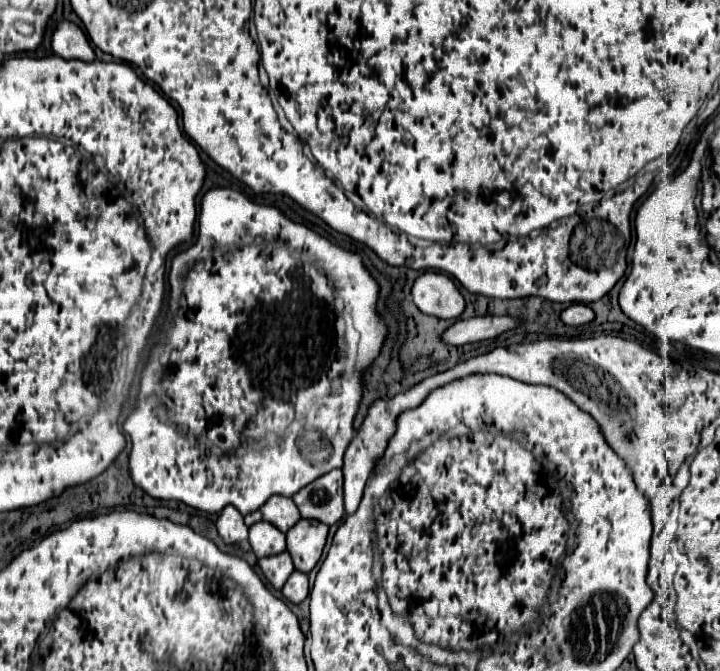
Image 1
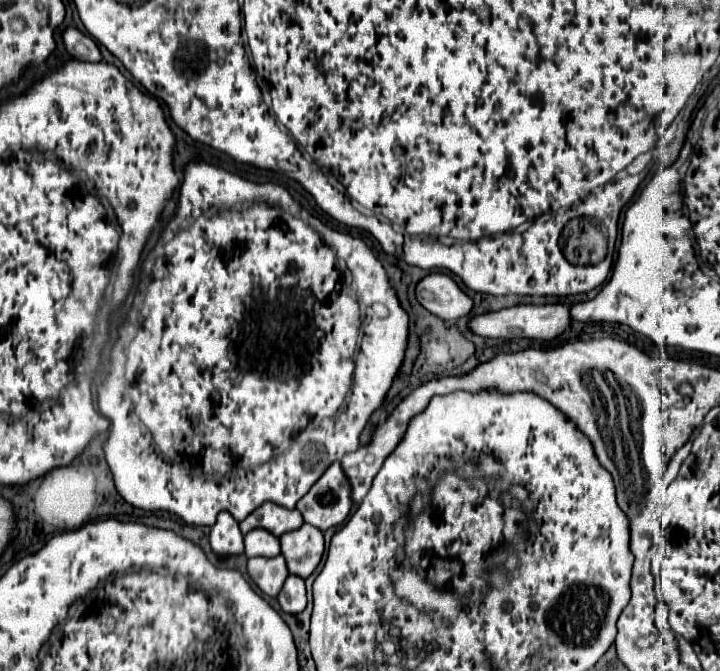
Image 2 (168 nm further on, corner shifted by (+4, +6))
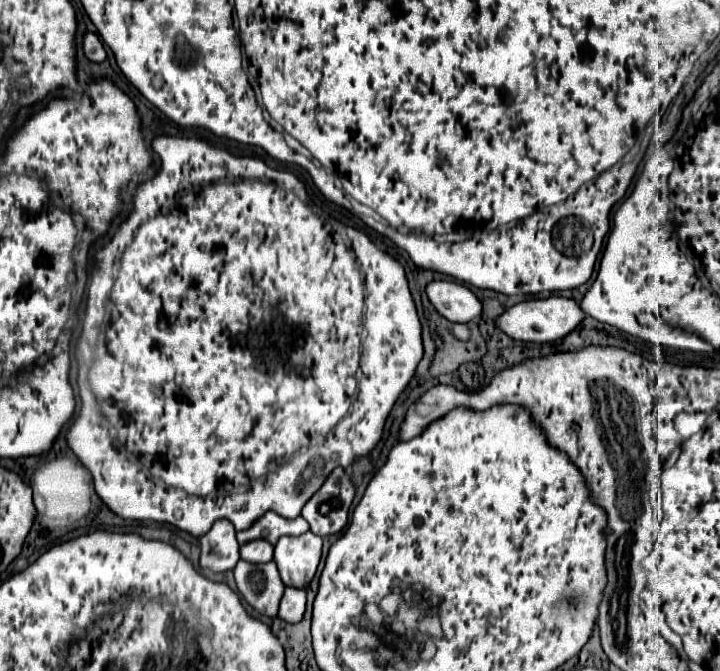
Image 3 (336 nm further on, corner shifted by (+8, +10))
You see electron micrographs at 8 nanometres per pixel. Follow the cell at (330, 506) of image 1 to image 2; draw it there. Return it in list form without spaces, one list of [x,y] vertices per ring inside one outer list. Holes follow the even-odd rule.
[[[335,461],[311,487],[307,497],[297,503],[305,523],[321,531],[341,525],[347,519],[351,507],[351,485],[339,461]]]

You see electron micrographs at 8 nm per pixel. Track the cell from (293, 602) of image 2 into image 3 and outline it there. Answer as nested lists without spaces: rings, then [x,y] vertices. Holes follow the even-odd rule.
[[[285,587],[283,599],[279,603],[279,617],[287,623],[301,621],[305,613],[305,589],[297,587]]]

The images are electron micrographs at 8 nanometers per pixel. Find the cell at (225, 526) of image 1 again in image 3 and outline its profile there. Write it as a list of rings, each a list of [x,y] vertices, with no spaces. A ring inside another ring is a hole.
[[[217,519],[213,527],[199,539],[201,543],[201,569],[215,573],[229,571],[239,561],[239,543],[235,539],[235,527],[227,519]]]

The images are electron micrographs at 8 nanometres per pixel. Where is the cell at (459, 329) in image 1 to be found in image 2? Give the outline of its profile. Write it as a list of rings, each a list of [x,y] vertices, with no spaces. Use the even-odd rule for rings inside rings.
[[[563,303],[515,305],[515,307],[507,307],[507,309],[495,311],[495,313],[477,315],[469,323],[473,333],[477,333],[481,337],[499,337],[499,339],[517,339],[517,337],[521,337],[521,339],[537,339],[537,341],[553,341],[569,325],[571,325],[569,307],[565,307]]]

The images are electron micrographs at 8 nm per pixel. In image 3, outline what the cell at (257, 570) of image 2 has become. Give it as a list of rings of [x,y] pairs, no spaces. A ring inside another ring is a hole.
[[[241,559],[233,571],[235,571],[237,587],[241,595],[247,599],[247,603],[259,613],[275,617],[285,589],[277,565],[273,561],[249,563]]]

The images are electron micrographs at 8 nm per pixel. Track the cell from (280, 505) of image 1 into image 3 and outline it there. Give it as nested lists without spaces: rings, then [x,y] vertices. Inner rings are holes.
[[[267,511],[263,517],[259,517],[251,525],[251,529],[239,531],[237,541],[243,545],[243,543],[253,541],[253,539],[265,539],[271,545],[275,545],[277,539],[283,535],[303,535],[305,531],[309,531],[309,525],[307,525],[307,521],[303,521],[303,517],[283,519],[281,515]]]

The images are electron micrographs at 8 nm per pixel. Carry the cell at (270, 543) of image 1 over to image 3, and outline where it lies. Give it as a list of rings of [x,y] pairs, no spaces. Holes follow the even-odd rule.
[[[263,539],[245,543],[245,545],[241,545],[241,559],[249,561],[249,563],[267,563],[273,559],[273,545]]]

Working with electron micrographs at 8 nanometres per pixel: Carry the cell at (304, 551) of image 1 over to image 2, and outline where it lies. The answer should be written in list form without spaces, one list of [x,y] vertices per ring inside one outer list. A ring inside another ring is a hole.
[[[303,525],[303,529],[289,531],[281,539],[281,555],[287,561],[287,569],[291,575],[307,579],[323,557],[323,533],[311,525]]]

